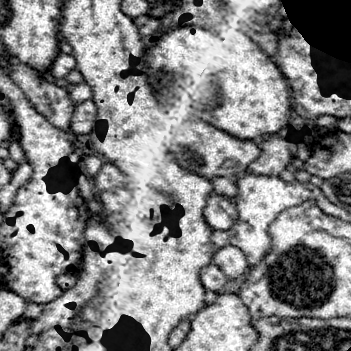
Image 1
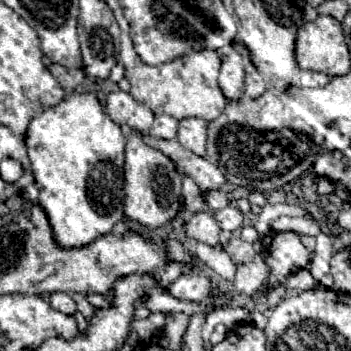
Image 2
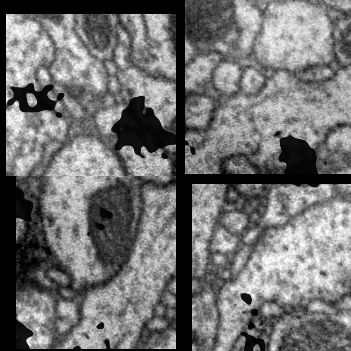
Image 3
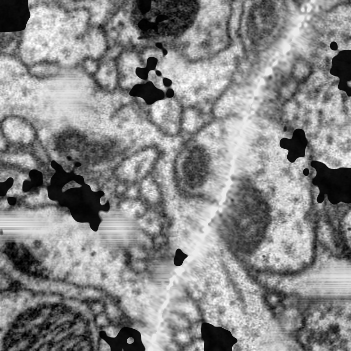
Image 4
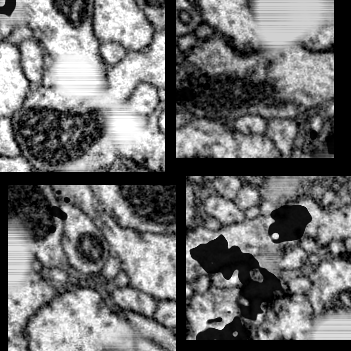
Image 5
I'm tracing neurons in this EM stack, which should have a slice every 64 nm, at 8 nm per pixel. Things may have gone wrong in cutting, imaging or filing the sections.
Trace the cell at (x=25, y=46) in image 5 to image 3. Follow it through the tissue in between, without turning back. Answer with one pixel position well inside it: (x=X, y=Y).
(x=227, y=79)

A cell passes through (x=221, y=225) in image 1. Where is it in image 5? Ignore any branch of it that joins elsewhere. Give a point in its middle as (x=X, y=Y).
(x=1, y=138)

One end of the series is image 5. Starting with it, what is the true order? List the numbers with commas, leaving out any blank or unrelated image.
5, 2, 4, 1, 3

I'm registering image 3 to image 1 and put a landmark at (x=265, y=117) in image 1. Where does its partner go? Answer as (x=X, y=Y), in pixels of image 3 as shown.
(x=91, y=150)

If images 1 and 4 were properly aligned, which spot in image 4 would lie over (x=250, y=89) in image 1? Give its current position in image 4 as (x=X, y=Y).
(x=274, y=173)

